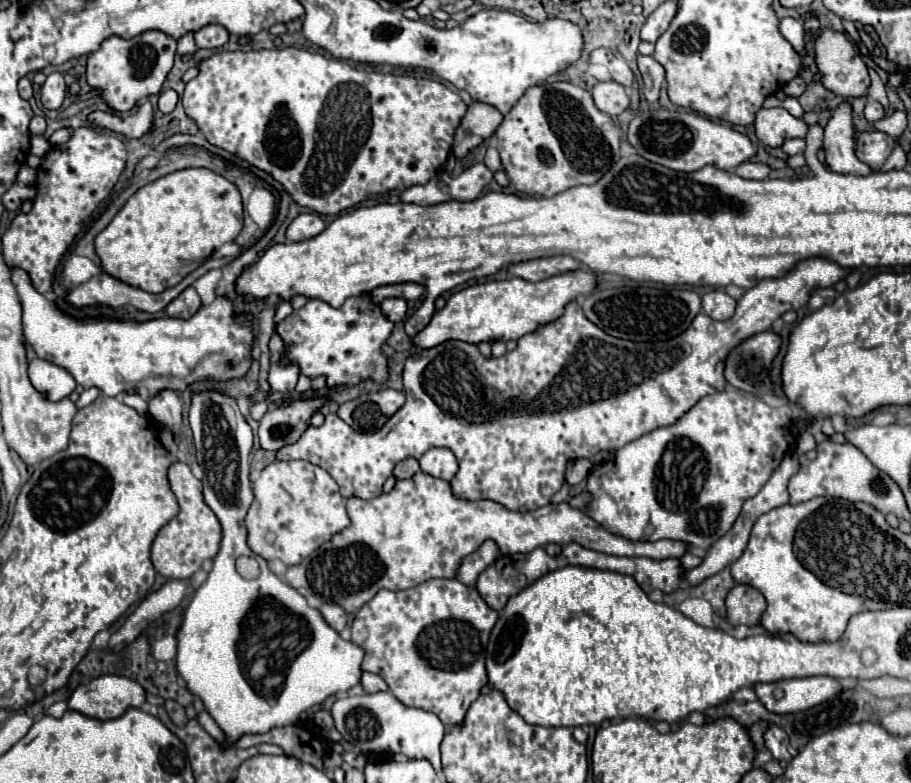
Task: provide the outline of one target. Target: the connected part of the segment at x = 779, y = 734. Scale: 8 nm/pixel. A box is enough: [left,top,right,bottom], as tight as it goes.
[764,725,792,765]

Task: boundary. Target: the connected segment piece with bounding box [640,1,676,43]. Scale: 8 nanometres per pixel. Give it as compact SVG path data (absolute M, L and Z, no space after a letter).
M666 1L662 3L644 23L642 27L642 33L640 33L640 39L642 41L650 41L650 43L656 43L658 37L668 29L672 17L676 15L676 3L674 1Z

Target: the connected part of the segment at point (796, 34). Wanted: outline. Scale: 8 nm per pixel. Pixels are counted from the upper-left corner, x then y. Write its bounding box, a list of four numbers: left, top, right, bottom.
[780,19,806,57]

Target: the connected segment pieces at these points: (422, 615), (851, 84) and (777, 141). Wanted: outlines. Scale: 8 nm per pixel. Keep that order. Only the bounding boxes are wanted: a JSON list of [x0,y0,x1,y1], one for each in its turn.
[[352,579,498,727],[816,29,870,99],[756,107,808,147]]

